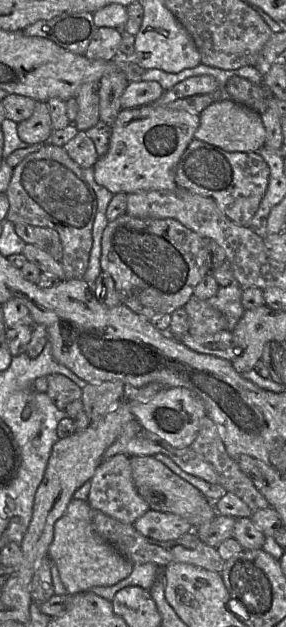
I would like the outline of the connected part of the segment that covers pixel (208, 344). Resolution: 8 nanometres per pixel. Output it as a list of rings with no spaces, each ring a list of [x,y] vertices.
[[[223,330],[208,336],[192,336],[188,333],[177,337],[177,339],[196,352],[226,359],[230,362],[242,353],[242,349],[234,344],[230,330]]]

